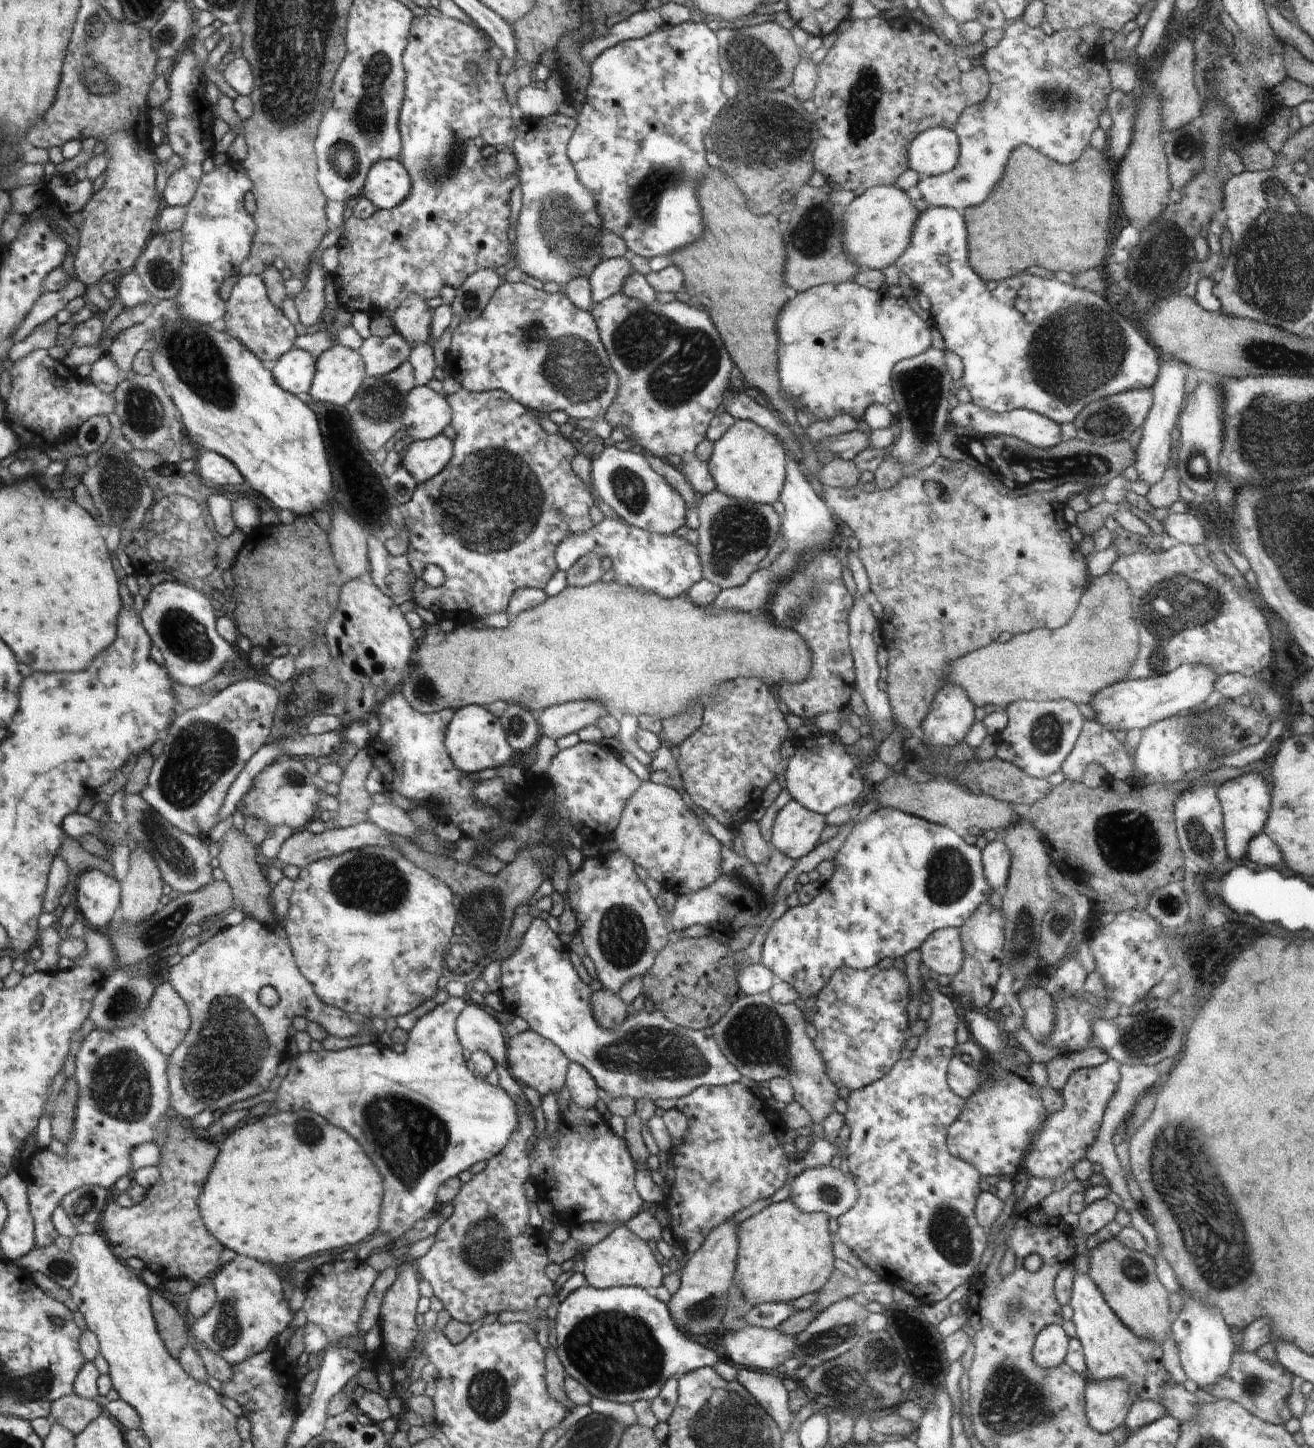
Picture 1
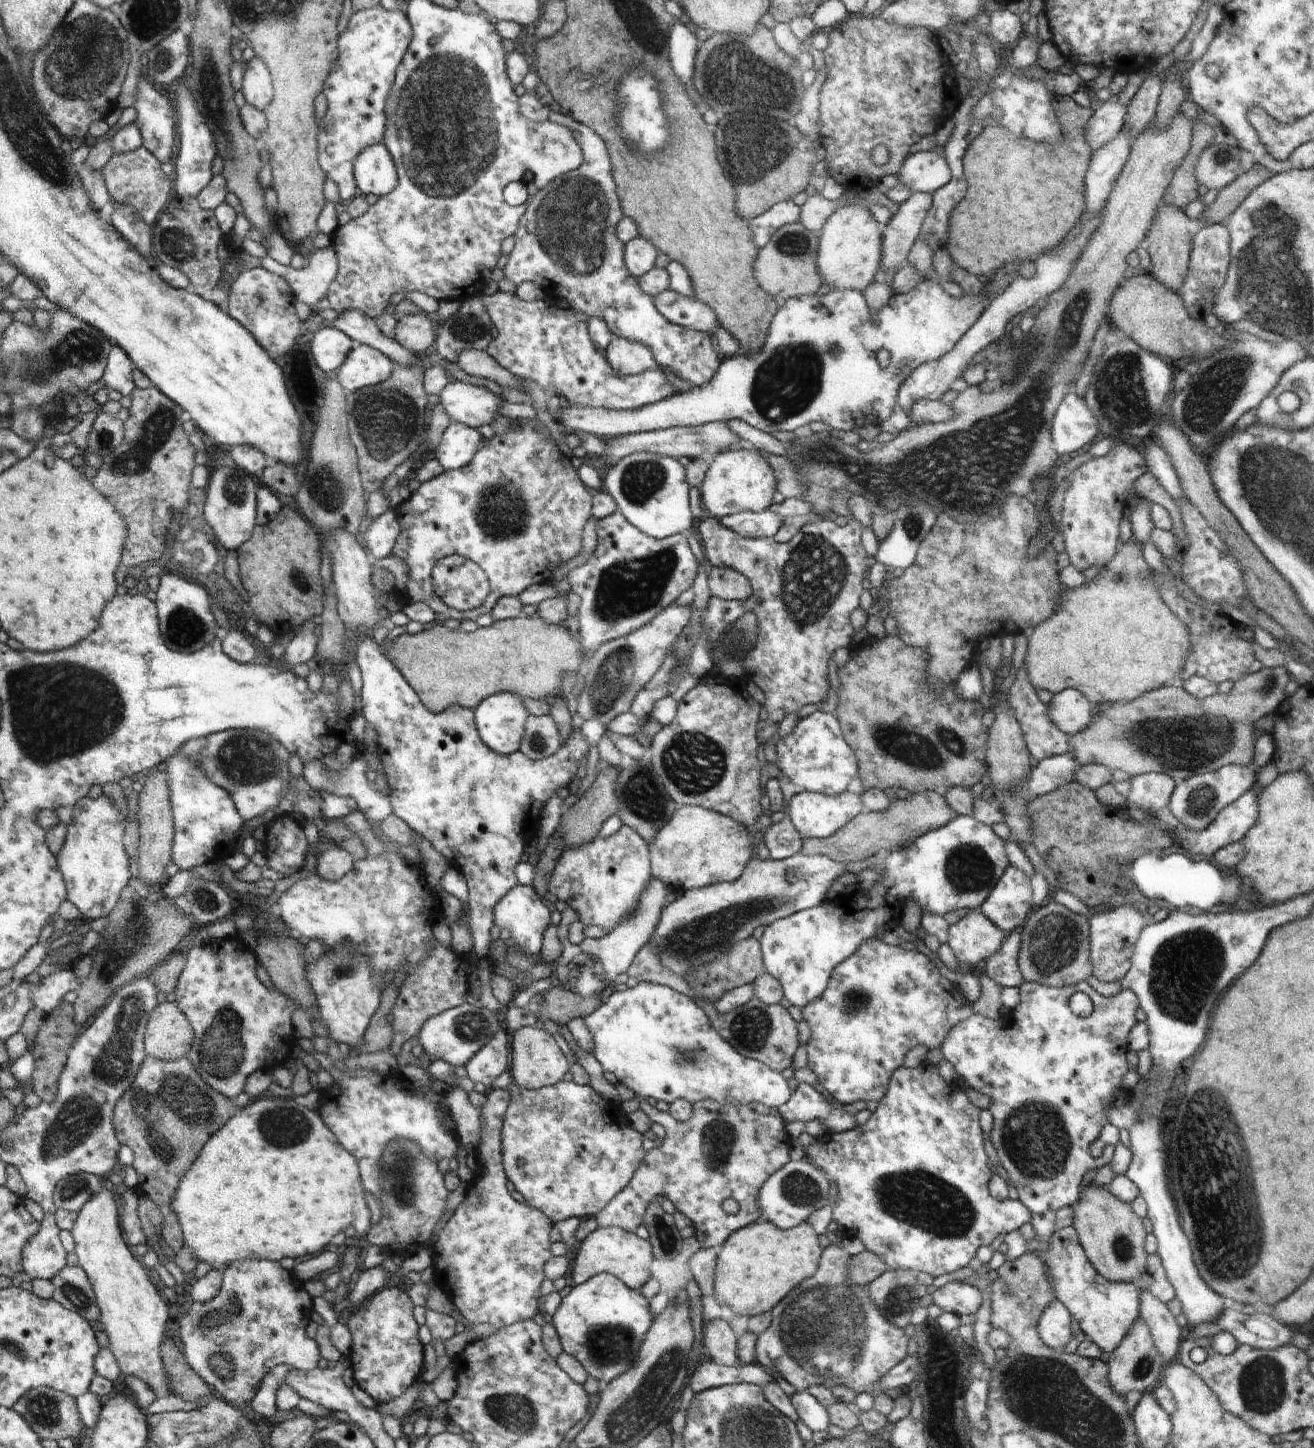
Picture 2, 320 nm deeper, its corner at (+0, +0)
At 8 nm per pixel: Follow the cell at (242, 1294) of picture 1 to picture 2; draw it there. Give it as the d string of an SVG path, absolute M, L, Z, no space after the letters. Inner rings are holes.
M246 1259L234 1261L223 1272L220 1292L208 1302L194 1302L188 1313L179 1321L178 1342L186 1362L212 1389L215 1395L224 1398L235 1407L251 1402L261 1388L262 1378L277 1364L290 1364L297 1371L318 1367L320 1352L315 1340L304 1336L304 1310L306 1324L313 1311L312 1296L306 1294L305 1284L299 1276L284 1270L278 1261Z

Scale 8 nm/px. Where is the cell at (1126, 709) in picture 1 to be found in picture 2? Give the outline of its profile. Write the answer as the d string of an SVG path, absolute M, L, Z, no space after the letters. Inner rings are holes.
M1069 688L1052 696L1046 704L1050 722L1064 734L1073 735L1086 728L1094 715L1097 715L1100 703L1090 702L1079 690Z

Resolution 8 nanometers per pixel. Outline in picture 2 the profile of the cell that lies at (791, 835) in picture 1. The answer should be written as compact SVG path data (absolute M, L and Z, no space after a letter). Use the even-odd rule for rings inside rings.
M798 790L791 798L787 812L790 814L790 820L794 828L802 838L816 837L817 839L823 839L833 835L838 829L852 821L854 817L866 811L866 806L861 796L861 794L850 790L845 790L839 795Z

